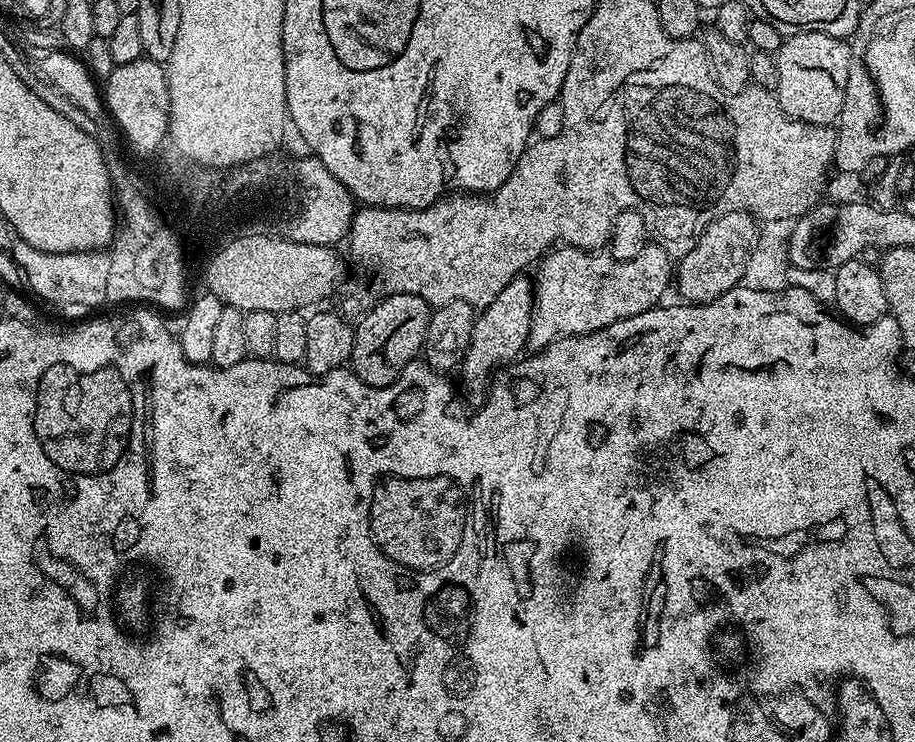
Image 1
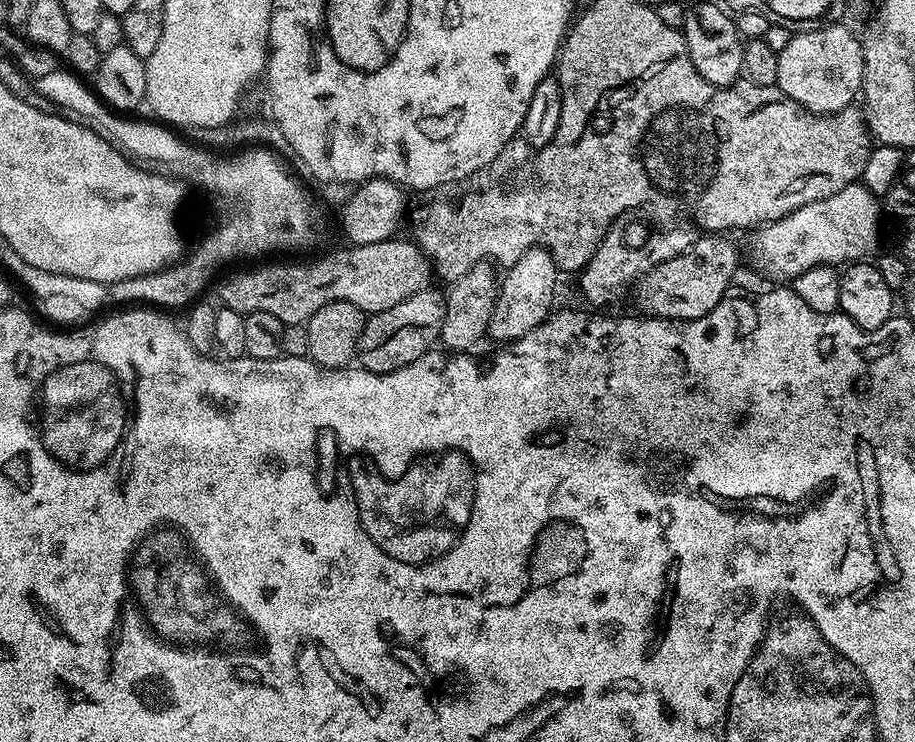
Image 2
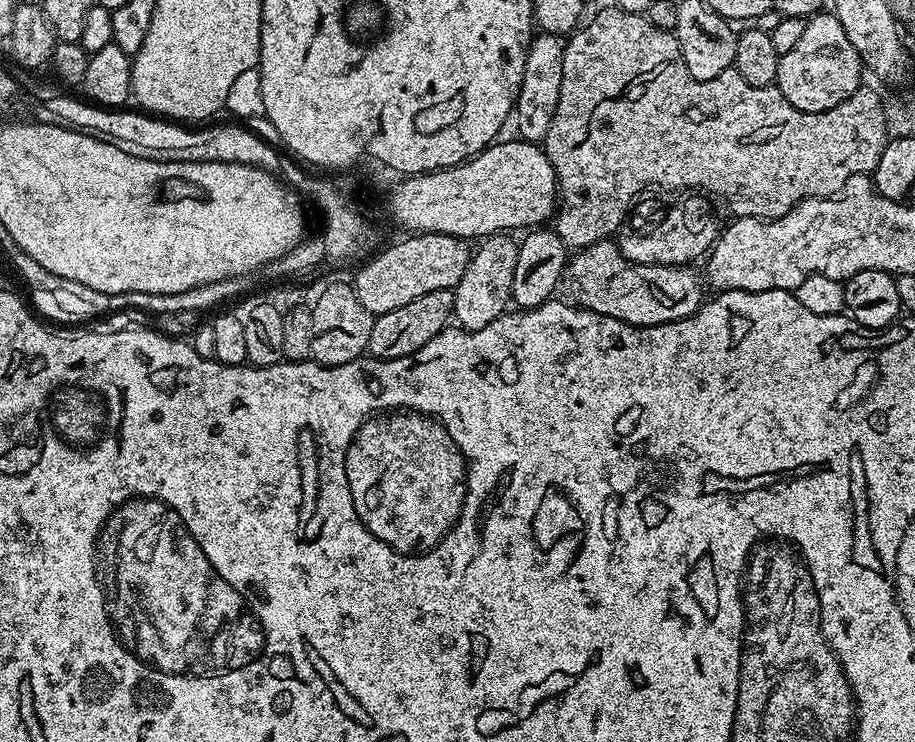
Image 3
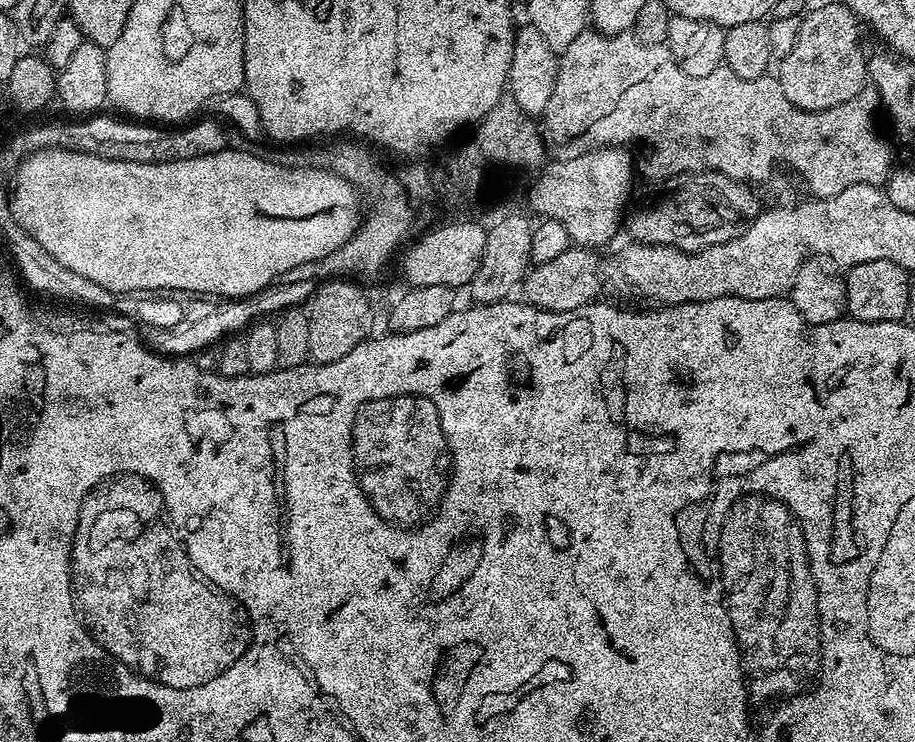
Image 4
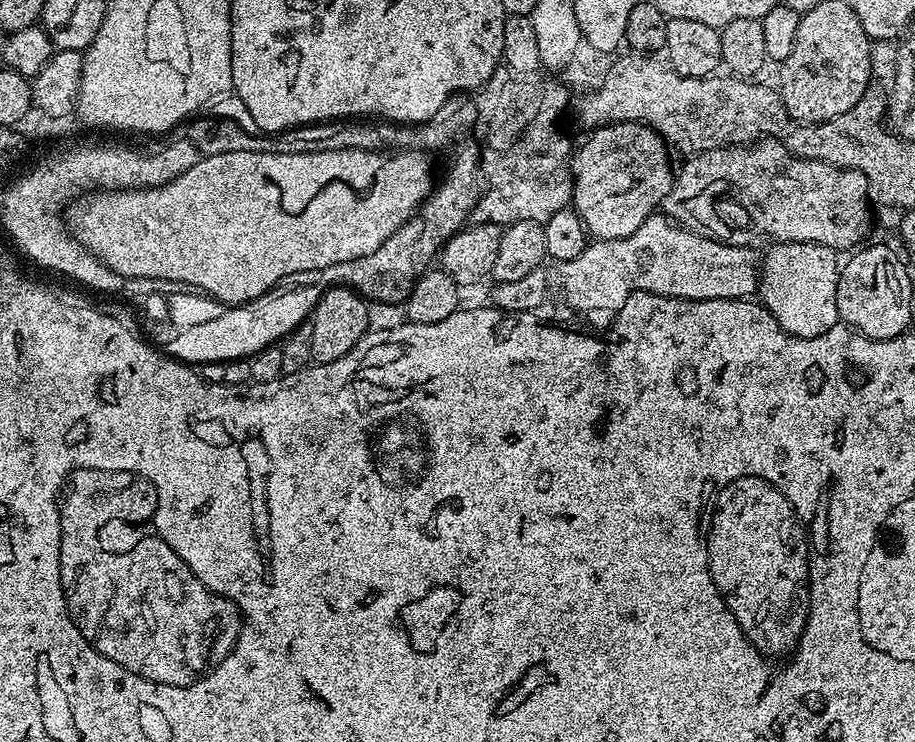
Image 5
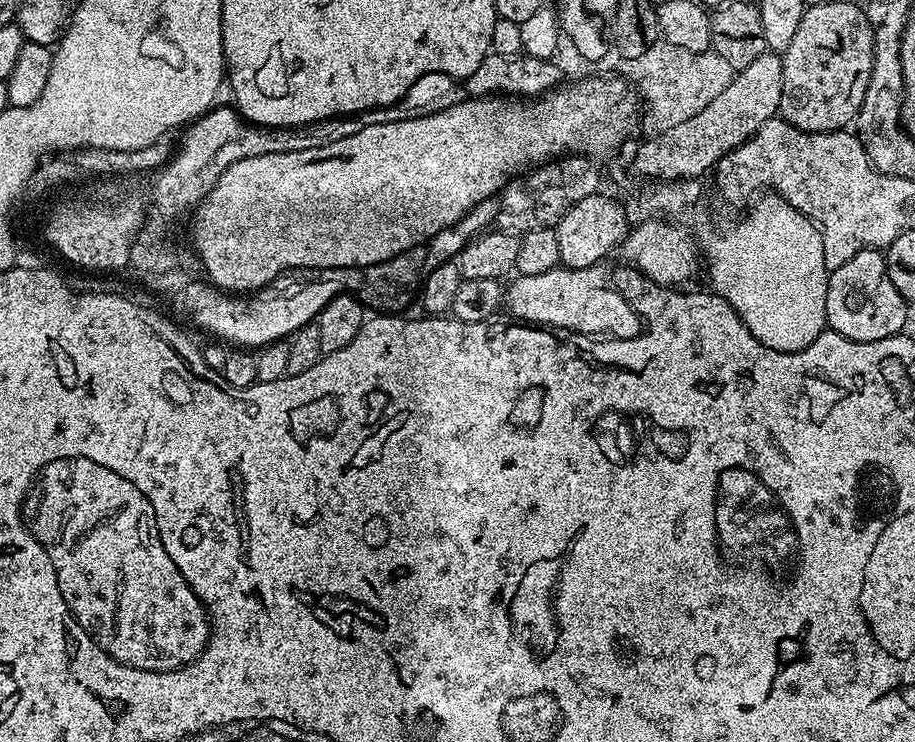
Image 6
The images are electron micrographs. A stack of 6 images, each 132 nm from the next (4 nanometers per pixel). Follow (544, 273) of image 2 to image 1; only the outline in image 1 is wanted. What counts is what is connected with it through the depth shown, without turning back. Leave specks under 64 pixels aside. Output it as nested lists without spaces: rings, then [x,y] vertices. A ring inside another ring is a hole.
[[[517,274],[502,290],[502,294],[498,294],[498,298],[490,302],[490,306],[482,309],[474,322],[468,349],[458,365],[458,372],[464,375],[464,388],[468,391],[468,400],[472,406],[484,403],[490,387],[489,377],[513,363],[528,348],[532,307],[536,301],[536,293],[533,281],[529,277],[527,280],[526,277],[527,275]]]

